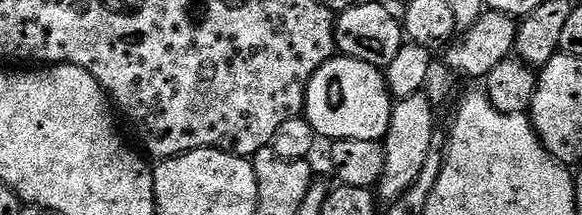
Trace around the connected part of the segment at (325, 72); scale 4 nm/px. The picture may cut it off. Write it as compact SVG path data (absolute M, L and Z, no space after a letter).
M331 58L309 80L303 105L307 123L320 139L373 140L382 142L389 132L393 99L384 71L356 58Z

